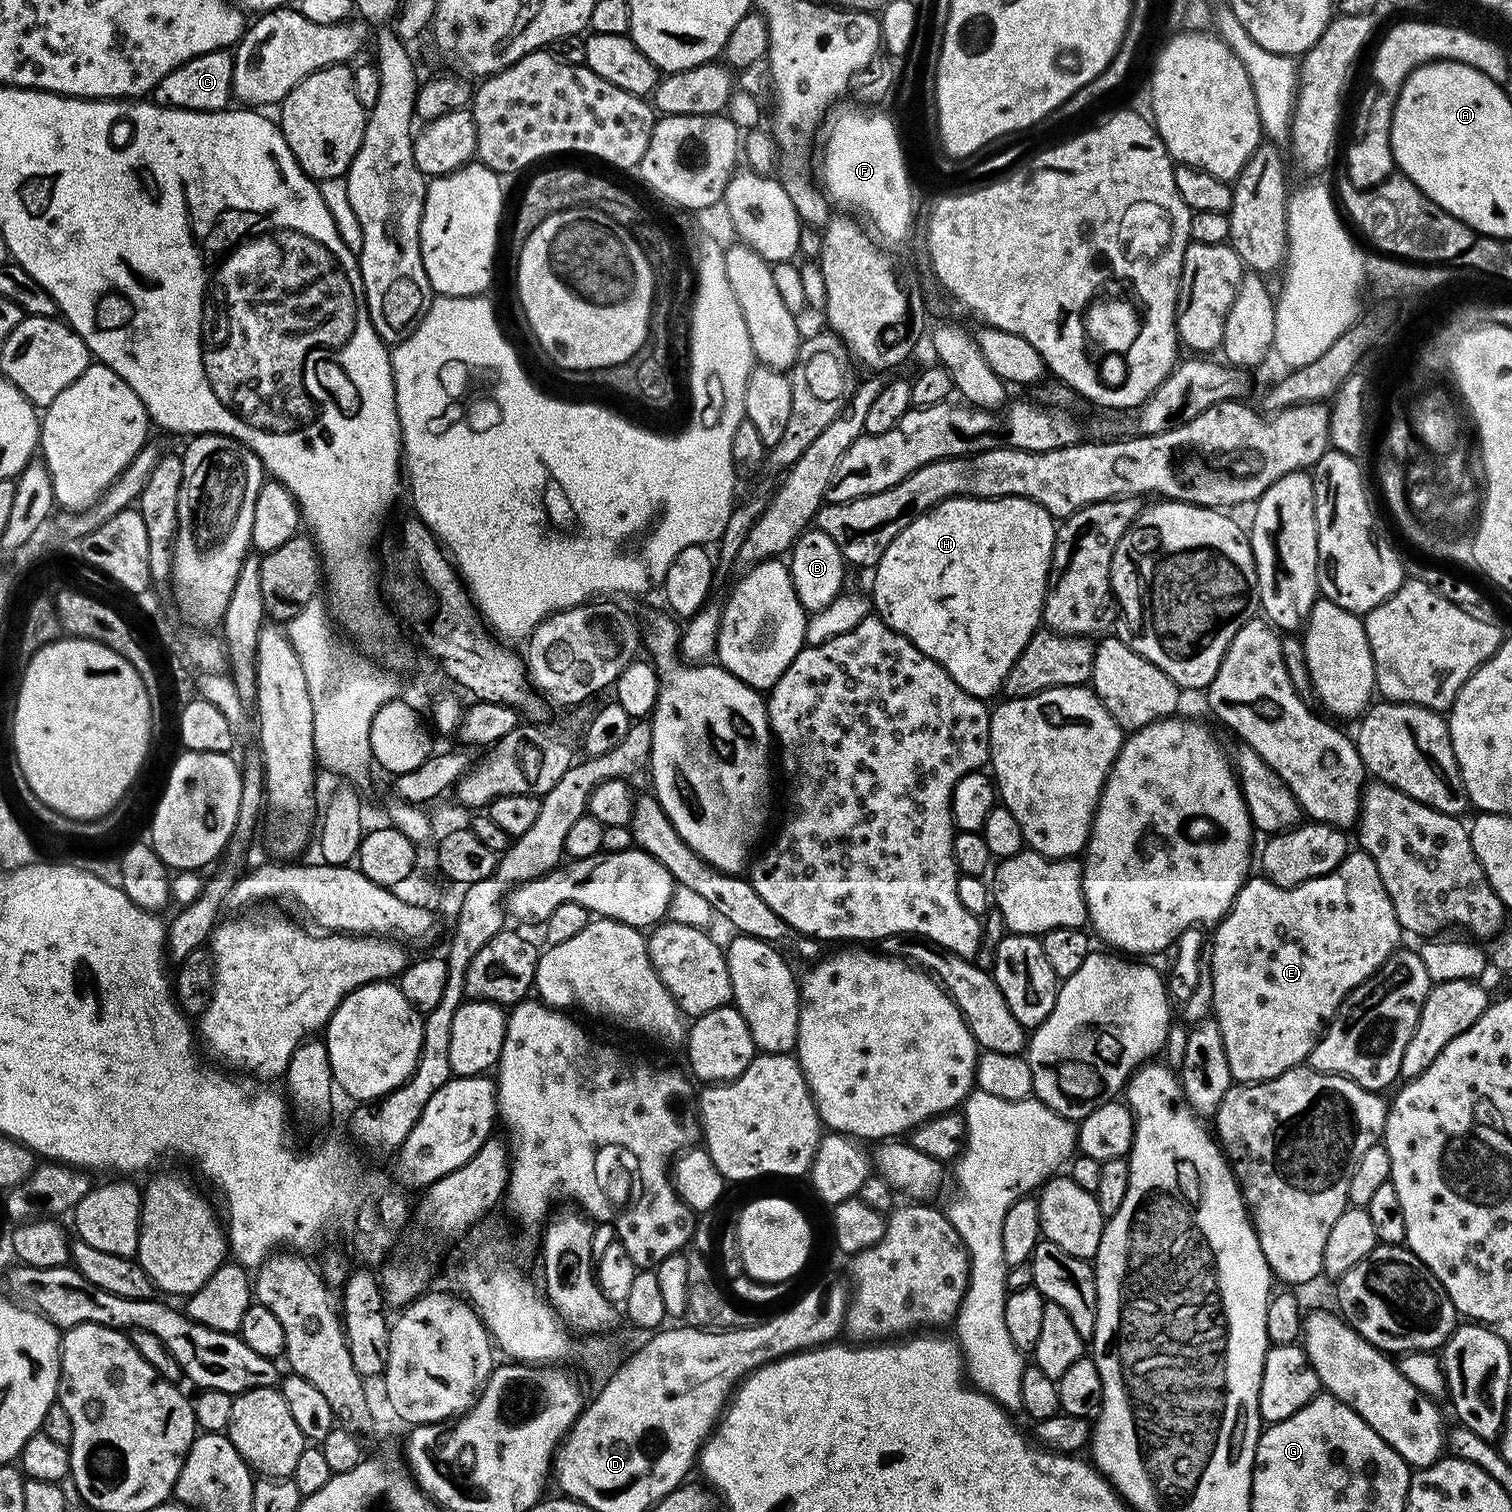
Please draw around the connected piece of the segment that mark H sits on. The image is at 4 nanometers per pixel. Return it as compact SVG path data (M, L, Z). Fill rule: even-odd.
M1004 496L1004 504L994 504L991 500L981 500L979 498L953 498L944 500L937 508L931 508L929 512L924 512L917 520L910 522L898 538L894 538L896 544L890 542L886 546L886 554L876 564L872 580L872 592L870 600L874 605L875 615L886 622L898 634L902 634L922 654L934 658L962 690L966 690L972 696L989 698L995 692L999 693L1004 686L1006 674L1014 666L1014 662L1022 654L1022 650L1030 642L1030 638L1041 627L1044 614L1044 595L1048 593L1048 573L1052 570L1052 551L1056 541L1057 521L1048 513L1041 504L1035 504L1026 496Z

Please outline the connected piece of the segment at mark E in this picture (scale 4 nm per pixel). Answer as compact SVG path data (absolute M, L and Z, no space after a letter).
M1363 850L1349 851L1344 861L1330 874L1319 876L1313 880L1302 882L1293 888L1280 888L1271 884L1263 875L1256 874L1245 880L1244 885L1238 890L1234 902L1226 915L1220 917L1215 925L1216 933L1210 937L1213 946L1213 1000L1212 1012L1214 1019L1222 1030L1222 1042L1226 1046L1226 1062L1230 1062L1230 1074L1236 1082L1255 1082L1258 1080L1272 1080L1282 1074L1287 1068L1301 1067L1307 1061L1310 1053L1328 1021L1335 1016L1338 1006L1343 1000L1358 987L1363 980L1370 978L1386 962L1391 952L1401 947L1402 929L1398 918L1394 914L1394 906L1390 902L1390 894L1386 894L1386 886L1378 874L1378 866L1374 866L1374 858Z

